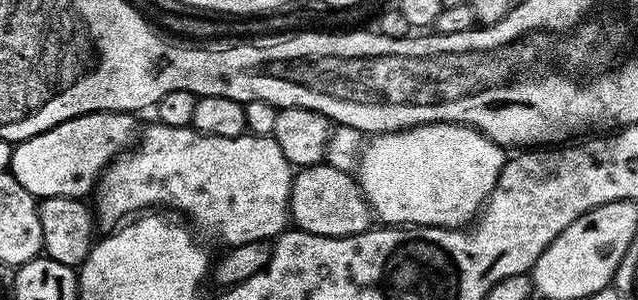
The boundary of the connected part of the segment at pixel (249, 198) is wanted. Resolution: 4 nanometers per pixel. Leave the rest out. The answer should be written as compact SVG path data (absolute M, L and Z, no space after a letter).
M152 122L143 132L144 129L139 133L135 146L121 152L105 168L104 175L94 189L94 212L99 223L101 220L104 224L112 224L108 226L116 226L141 210L156 210L161 207L159 204L165 204L168 208L177 208L192 216L190 224L193 229L201 228L206 235L225 240L228 246L272 240L289 227L288 203L294 165L286 158L286 154L282 154L282 146L278 146L271 136L245 134L238 138L214 138L191 126L179 128L159 122Z

